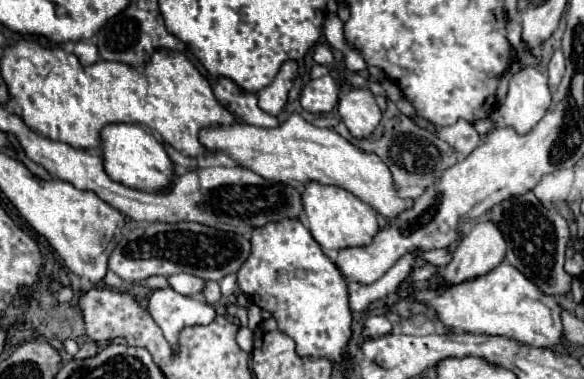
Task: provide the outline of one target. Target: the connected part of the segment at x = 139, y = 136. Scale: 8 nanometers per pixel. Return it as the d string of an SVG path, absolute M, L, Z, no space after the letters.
M109 124L101 132L103 138L103 158L105 172L121 184L129 184L129 188L145 188L145 192L157 192L157 188L165 188L169 180L175 180L173 162L165 150L165 146L149 132L145 132L137 124Z

